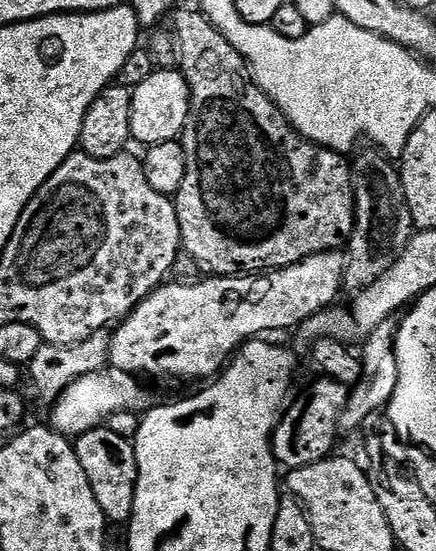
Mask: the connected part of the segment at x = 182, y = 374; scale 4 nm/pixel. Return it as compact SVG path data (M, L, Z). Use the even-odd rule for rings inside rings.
M329 249L326 253L316 253L310 257L305 257L299 263L291 267L282 269L271 269L264 273L255 273L252 275L242 275L239 277L222 277L220 275L206 276L206 281L197 281L194 285L169 285L162 284L161 288L154 289L153 294L147 299L143 299L129 312L129 316L120 322L112 330L109 338L109 365L114 369L121 369L124 373L142 375L146 373L149 377L174 377L177 381L197 381L200 377L212 378L214 375L222 372L223 366L236 354L242 344L250 339L260 338L262 335L273 335L280 329L296 330L307 319L311 319L316 313L321 313L324 309L336 306L338 304L337 296L343 293L345 289L345 263L347 257L344 252Z

